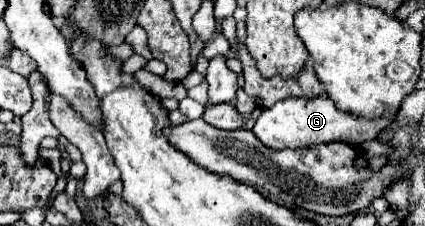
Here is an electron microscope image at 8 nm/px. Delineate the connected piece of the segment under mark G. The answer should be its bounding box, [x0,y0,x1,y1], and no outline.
[253,96,391,150]

